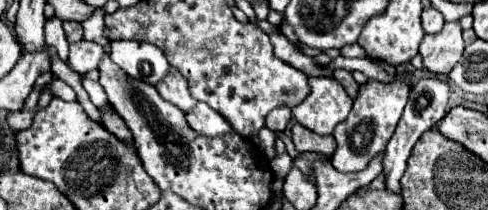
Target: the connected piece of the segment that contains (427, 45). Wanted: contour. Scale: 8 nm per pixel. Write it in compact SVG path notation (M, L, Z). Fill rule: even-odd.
M445 22L439 34L427 34L421 42L419 54L423 66L433 76L449 76L455 66L455 44L465 44L459 22Z

